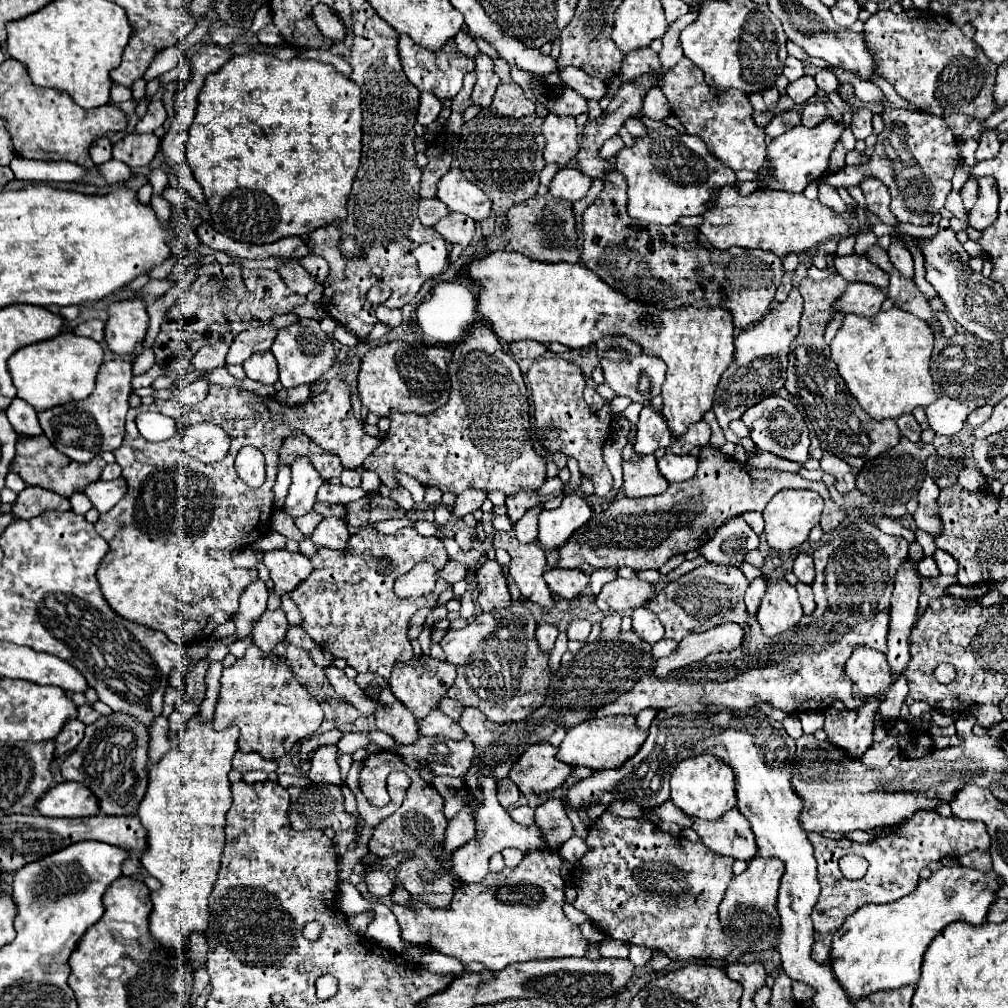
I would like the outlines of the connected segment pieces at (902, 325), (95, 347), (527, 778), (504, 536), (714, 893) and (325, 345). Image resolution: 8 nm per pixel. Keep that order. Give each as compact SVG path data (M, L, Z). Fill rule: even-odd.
M892 307L874 317L844 317L830 347L848 391L872 419L898 419L900 415L912 413L916 407L928 407L936 401L930 377L934 331L926 321L908 311Z
M62 333L50 341L40 341L18 349L18 353L8 361L8 371L18 391L16 397L34 405L34 409L40 413L68 401L86 399L94 391L94 379L102 361L104 351L100 343L74 333Z
M550 743L532 745L524 751L524 755L514 763L510 771L510 779L522 793L550 793L560 789L566 779L572 775L574 767L558 761L558 747Z
M496 531L492 543L494 547L502 547L510 553L512 561L508 565L508 571L520 593L548 613L556 603L542 577L546 567L544 551L534 543L522 545L520 541L516 541L512 531Z
M608 811L590 825L586 845L588 851L576 863L572 877L576 889L576 901L572 905L584 911L604 935L630 945L642 945L648 949L664 951L672 961L690 961L706 957L724 959L730 955L734 943L724 935L724 929L718 919L718 905L722 903L726 887L734 877L732 857L722 857L710 851L704 843L692 843L682 835L664 833L650 821L624 819ZM680 885L694 887L690 891L692 895L688 893L686 899L682 899L682 895L676 897L674 889Z
M302 319L296 325L280 329L270 351L272 351L272 355L278 361L280 383L284 385L284 389L298 387L302 383L310 383L312 385L314 381L318 381L336 363L336 349L332 345L332 341L320 329L320 323L312 321L312 319Z

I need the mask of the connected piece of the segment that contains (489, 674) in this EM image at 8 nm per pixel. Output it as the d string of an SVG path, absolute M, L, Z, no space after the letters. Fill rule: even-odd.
M512 605L498 613L480 613L464 629L450 631L442 641L448 661L458 667L456 683L448 697L476 707L490 721L522 721L542 705L546 685L552 681L548 655L536 643L536 621L528 607Z

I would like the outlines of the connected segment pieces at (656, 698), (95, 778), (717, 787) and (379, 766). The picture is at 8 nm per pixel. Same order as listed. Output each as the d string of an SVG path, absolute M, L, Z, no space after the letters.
M856 519L850 527L842 527L840 533L824 543L818 551L814 551L816 563L816 579L814 579L814 597L816 609L812 615L804 615L802 621L790 631L782 633L782 637L766 637L760 633L758 623L750 617L750 641L744 647L738 647L730 653L712 653L702 663L690 665L690 669L678 669L678 673L670 673L670 677L642 677L632 691L622 693L618 701L606 705L598 713L590 713L590 717L598 715L638 715L646 707L666 709L678 703L706 703L706 705L724 705L728 709L750 709L758 703L768 703L776 709L784 711L826 711L834 701L842 701L848 709L860 709L864 697L852 695L852 681L844 671L844 665L852 651L858 645L876 649L886 653L886 637L890 629L890 595L892 595L892 579L896 567L908 555L908 541L904 537L894 537L882 533L878 527L866 523L864 519Z
M112 713L110 717L100 717L96 723L86 727L80 745L62 763L62 777L66 781L84 783L88 789L92 789L92 793L100 801L104 815L132 815L146 793L146 759L146 729L142 729L142 725L138 725L132 717Z
M706 753L678 763L678 767L674 769L672 779L670 779L670 791L672 791L670 793L672 803L678 809L682 809L686 815L698 817L698 819L716 821L718 817L722 817L728 809L732 809L736 805L732 769L726 763L722 763L718 757L706 755Z
M382 751L382 753L370 755L366 759L366 767L360 773L360 789L372 805L380 807L380 805L390 803L388 791L386 791L386 777L394 769L398 769L398 771L406 769L406 765L402 763L402 759L396 753Z

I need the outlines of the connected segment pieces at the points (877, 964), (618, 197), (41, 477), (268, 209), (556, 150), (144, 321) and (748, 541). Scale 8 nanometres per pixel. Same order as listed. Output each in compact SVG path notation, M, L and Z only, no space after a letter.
M962 865L940 867L932 871L928 879L922 879L914 893L902 897L902 901L894 901L890 905L862 905L854 917L846 919L846 925L838 929L832 937L832 969L838 977L842 989L850 997L864 997L882 989L900 989L904 985L912 985L920 979L922 957L932 939L950 923L966 921L970 925L982 925L990 905L996 901L996 891L1002 887L1002 879L996 871L982 873L978 869L968 869Z
M614 171L606 175L604 189L582 215L582 263L604 283L632 301L660 305L662 309L728 309L732 313L732 323L738 329L746 329L766 315L784 275L780 257L742 247L718 251L708 245L706 237L702 237L696 227L662 227L628 217L626 201L626 177Z
M40 435L40 437L20 437L18 439L16 457L14 457L14 463L10 469L16 471L26 481L26 485L38 485L42 489L54 491L68 499L70 495L84 491L86 485L98 481L104 465L106 465L106 461L102 457L94 457L88 463L76 463L76 461L68 459L66 455L58 453L58 449L54 449L50 445L50 441L44 435Z
M246 53L246 55L236 55L230 61L222 65L216 73L208 75L204 81L204 87L198 95L198 107L196 107L196 117L190 125L190 137L186 141L186 161L192 169L194 179L200 183L206 205L210 207L212 215L212 227L238 241L238 243L250 243L250 245L266 245L266 243L276 243L282 237L288 235L310 235L318 227L326 227L334 221L340 221L346 217L346 201L352 189L352 181L356 177L358 165L360 165L360 153L362 153L362 113L360 113L360 87L346 79L342 73L338 73L332 65L322 63L322 61L312 61L312 59L292 59L292 61L280 61L274 55L266 53Z
M548 113L542 125L542 133L546 139L544 159L546 163L556 163L558 169L564 169L580 151L578 135L580 129L576 119L564 119L554 113Z
M142 299L116 301L108 307L104 339L108 349L118 355L132 355L144 341L148 329L148 313Z
M736 517L734 521L726 521L726 525L722 525L698 553L710 563L740 569L746 553L752 549L758 549L758 535L742 517Z

